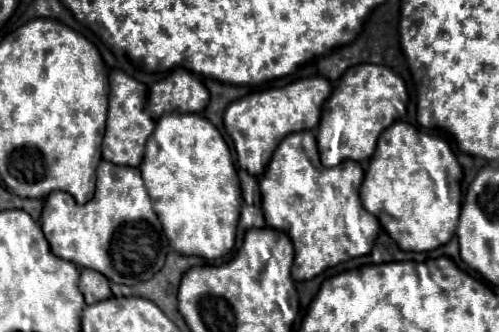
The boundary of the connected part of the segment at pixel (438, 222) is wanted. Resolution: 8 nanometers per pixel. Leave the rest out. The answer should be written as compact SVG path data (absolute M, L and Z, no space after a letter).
M397 121L381 133L359 193L365 209L379 219L382 228L403 251L431 251L445 245L457 229L463 201L463 176L463 169L448 143L437 136L421 133L411 123Z

